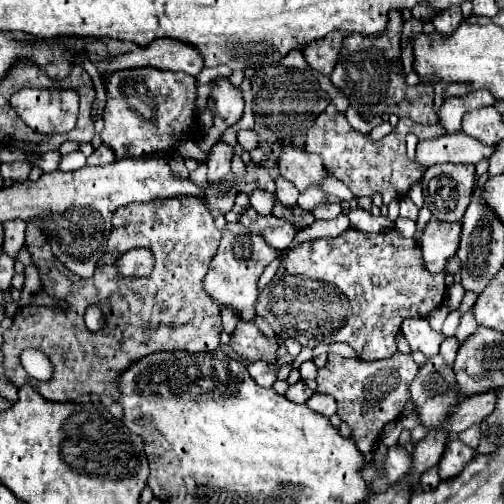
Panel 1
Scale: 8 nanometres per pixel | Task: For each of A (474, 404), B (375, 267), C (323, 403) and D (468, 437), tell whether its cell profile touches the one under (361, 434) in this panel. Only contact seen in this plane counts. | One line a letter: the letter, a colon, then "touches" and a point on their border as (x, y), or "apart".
A: touches (411, 382)
B: touches (376, 362)
C: touches (332, 398)
D: apart

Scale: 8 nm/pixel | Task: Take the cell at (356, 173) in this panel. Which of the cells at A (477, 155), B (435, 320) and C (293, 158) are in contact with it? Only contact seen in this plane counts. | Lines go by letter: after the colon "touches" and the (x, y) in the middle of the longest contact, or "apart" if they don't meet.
A: touches (433, 138)
B: apart
C: touches (316, 155)

